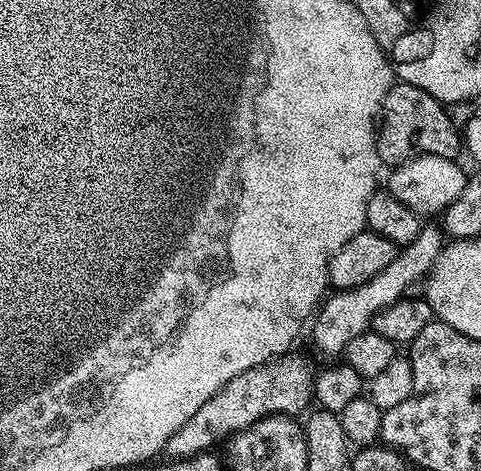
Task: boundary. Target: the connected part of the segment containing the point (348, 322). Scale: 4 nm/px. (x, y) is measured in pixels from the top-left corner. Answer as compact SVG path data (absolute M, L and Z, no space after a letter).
M424 225L417 240L413 240L413 244L402 247L396 253L394 260L386 268L381 268L377 276L373 276L373 280L352 290L332 293L318 307L313 318L313 325L310 327L311 338L315 341L316 348L327 357L327 360L338 359L346 351L349 340L353 340L353 336L361 336L366 330L371 329L371 321L375 319L377 312L389 308L389 304L404 297L409 284L423 282L431 273L435 261L439 258L439 252L445 245L444 231L438 225L435 226Z

